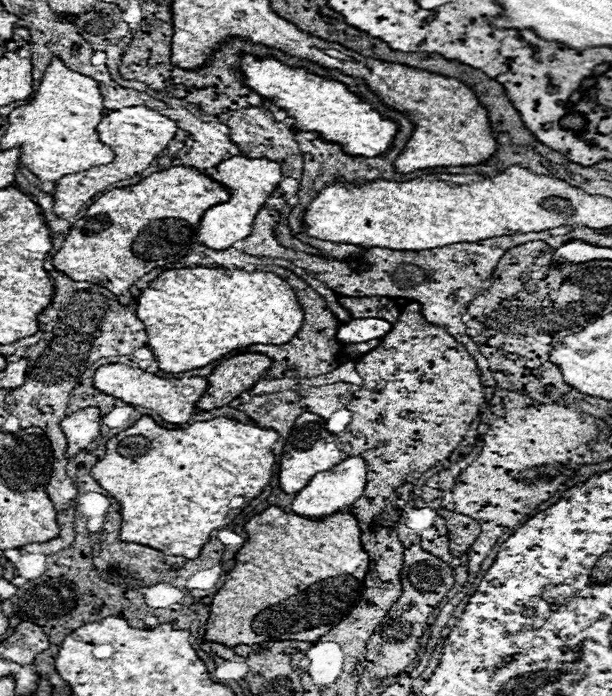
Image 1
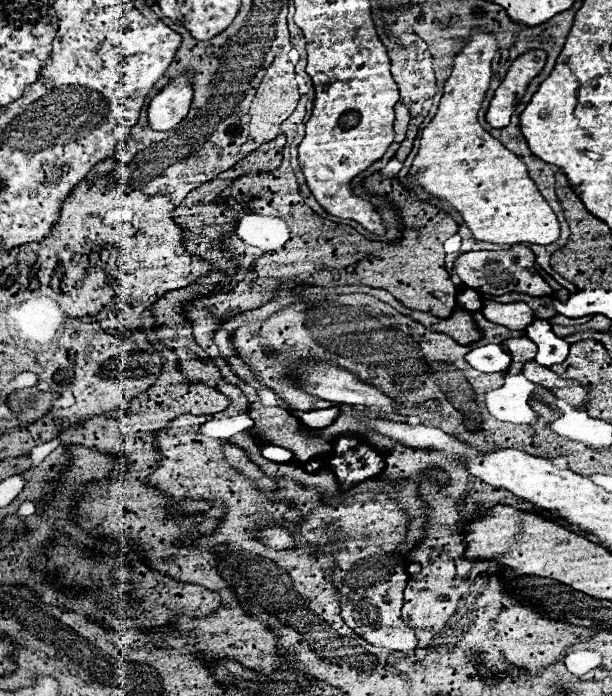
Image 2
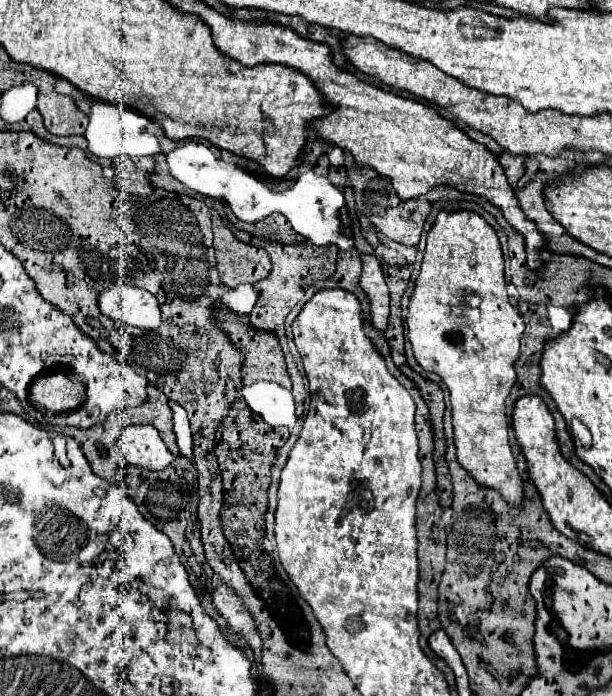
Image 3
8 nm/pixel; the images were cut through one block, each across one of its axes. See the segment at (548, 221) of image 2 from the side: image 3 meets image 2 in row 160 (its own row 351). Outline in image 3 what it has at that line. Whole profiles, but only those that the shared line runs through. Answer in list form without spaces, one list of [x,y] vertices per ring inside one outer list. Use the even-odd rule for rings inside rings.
[[[442,210],[438,214],[436,224],[428,232],[422,268],[408,304],[406,324],[408,340],[412,344],[416,362],[424,370],[436,372],[450,390],[458,462],[480,486],[498,492],[510,508],[522,508],[524,480],[518,472],[516,458],[508,440],[506,398],[512,386],[516,384],[514,364],[520,358],[520,338],[524,332],[524,320],[508,300],[500,242],[494,228],[482,216],[466,210]]]

